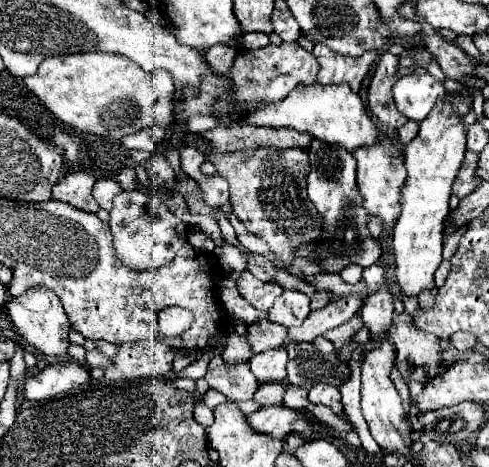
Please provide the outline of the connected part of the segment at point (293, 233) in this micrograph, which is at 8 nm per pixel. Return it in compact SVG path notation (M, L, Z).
M254 148L252 152L224 154L224 164L220 164L220 152L208 152L206 160L214 164L218 176L228 180L232 210L238 220L256 238L266 242L292 274L322 274L322 266L316 260L296 258L296 248L300 244L316 242L324 232L324 218L316 212L316 206L306 196L308 152L304 148Z

